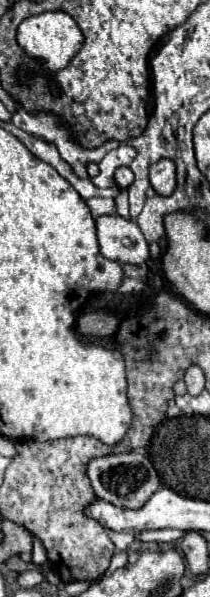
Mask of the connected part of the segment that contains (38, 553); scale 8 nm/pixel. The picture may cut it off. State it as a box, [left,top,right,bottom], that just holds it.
[31,537,47,565]

